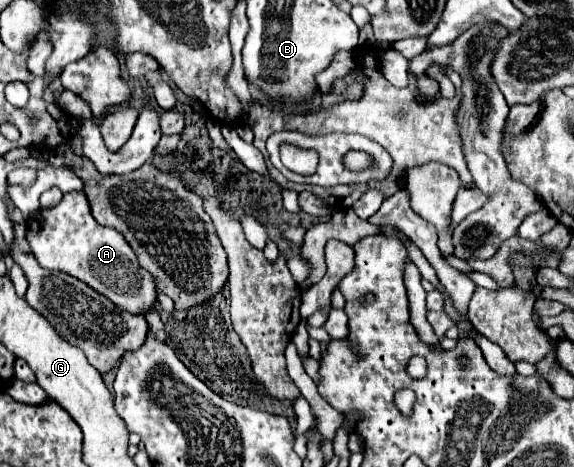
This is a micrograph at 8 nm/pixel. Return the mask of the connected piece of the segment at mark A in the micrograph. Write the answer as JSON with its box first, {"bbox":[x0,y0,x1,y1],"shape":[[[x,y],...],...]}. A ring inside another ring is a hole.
{"bbox":[25,191,157,313],"shape":[[[69,191],[63,195],[59,205],[35,211],[25,221],[25,225],[27,225],[27,243],[41,267],[45,267],[49,271],[65,271],[65,273],[81,279],[83,283],[87,283],[95,291],[101,291],[101,295],[105,295],[107,299],[111,299],[117,307],[121,307],[125,311],[143,313],[157,305],[155,279],[143,267],[139,267],[137,257],[135,257],[133,249],[127,245],[127,241],[123,239],[123,235],[117,235],[115,229],[101,227],[93,219],[93,215],[89,211],[89,203],[81,191]]]}

